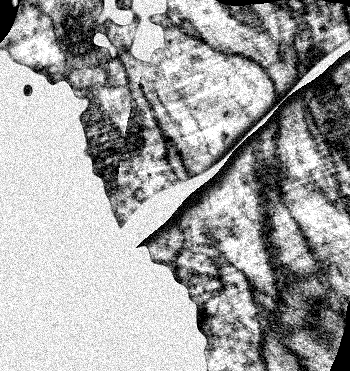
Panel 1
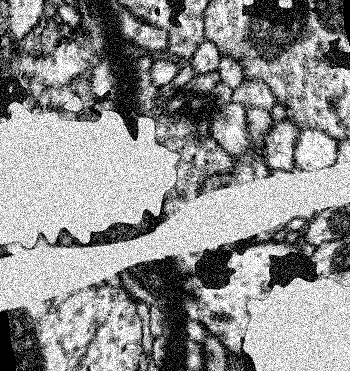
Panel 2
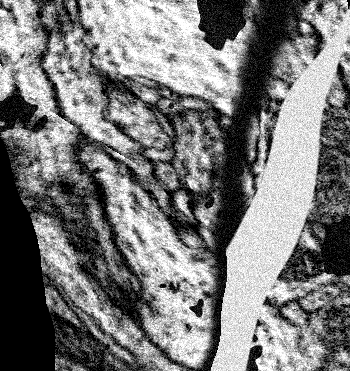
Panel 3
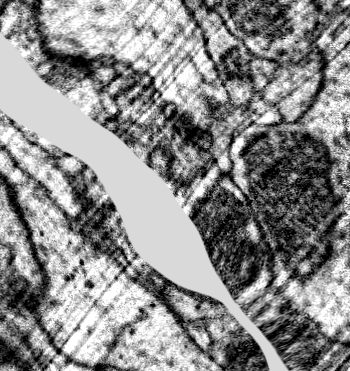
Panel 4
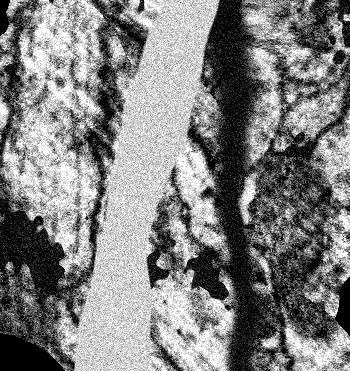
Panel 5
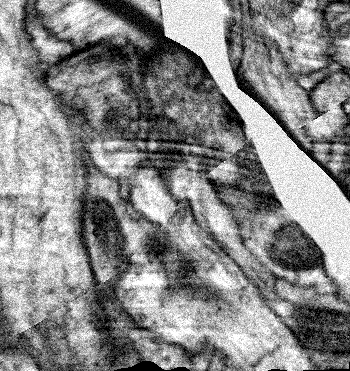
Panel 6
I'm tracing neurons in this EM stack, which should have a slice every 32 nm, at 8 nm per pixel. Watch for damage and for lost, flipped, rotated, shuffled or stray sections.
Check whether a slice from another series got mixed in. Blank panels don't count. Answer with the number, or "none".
2

